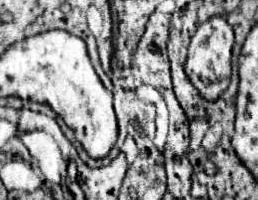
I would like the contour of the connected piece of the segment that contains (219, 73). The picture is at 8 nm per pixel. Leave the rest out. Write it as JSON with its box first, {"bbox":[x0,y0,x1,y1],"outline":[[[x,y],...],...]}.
{"bbox":[185,16,233,100],"outline":[[[213,16],[207,22],[203,22],[197,32],[191,38],[189,44],[189,58],[185,64],[185,72],[193,86],[207,98],[207,100],[217,100],[223,90],[229,86],[231,78],[231,48],[233,48],[233,30],[227,24],[223,16]]]}

